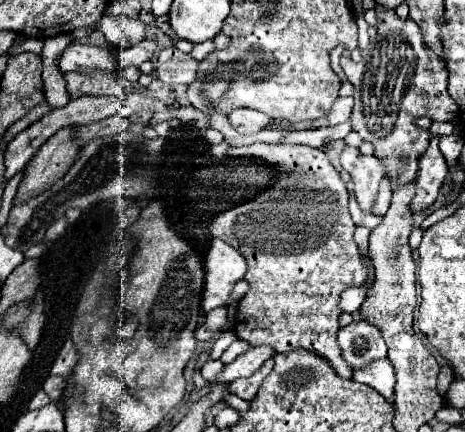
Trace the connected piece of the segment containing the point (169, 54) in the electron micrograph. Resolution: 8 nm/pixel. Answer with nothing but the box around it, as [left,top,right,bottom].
[157,48,197,84]

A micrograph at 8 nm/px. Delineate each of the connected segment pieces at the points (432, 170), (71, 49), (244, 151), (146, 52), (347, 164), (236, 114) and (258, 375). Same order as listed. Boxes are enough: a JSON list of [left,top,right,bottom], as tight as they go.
[[411,136,449,212],[59,42,111,72],[209,144,367,378],[121,40,157,66],[341,148,385,214],[227,108,271,134],[229,360,273,402]]

